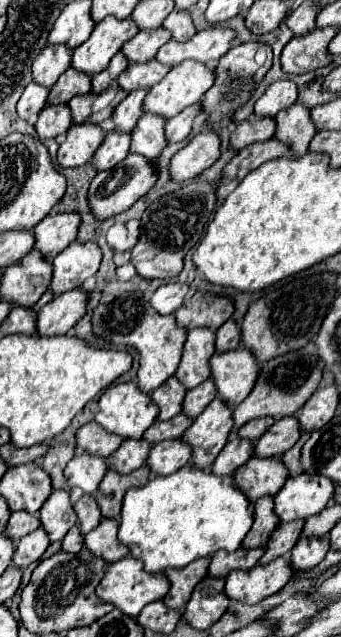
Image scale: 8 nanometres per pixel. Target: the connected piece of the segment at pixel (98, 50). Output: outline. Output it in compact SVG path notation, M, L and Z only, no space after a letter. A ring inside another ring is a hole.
M108 16L106 20L98 22L90 38L74 50L72 66L88 76L102 72L108 66L110 58L120 52L122 44L130 40L130 28L134 36L138 32L138 26L132 22L132 18L118 20L114 16Z

